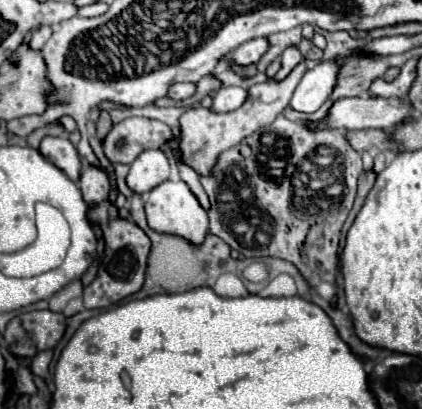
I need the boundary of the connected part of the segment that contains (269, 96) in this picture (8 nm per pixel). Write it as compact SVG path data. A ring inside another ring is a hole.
M301 60L289 72L289 76L285 76L283 80L269 78L261 84L251 86L245 104L241 108L233 110L233 112L213 112L211 108L203 108L203 106L185 110L185 114L181 118L183 160L191 168L195 168L199 174L207 174L207 170L211 170L211 162L215 162L215 154L221 154L223 150L227 150L231 146L237 146L241 140L251 136L261 126L271 124L287 108L287 102L289 102L295 86L299 84L299 78L305 74L305 70L307 70L307 62Z

